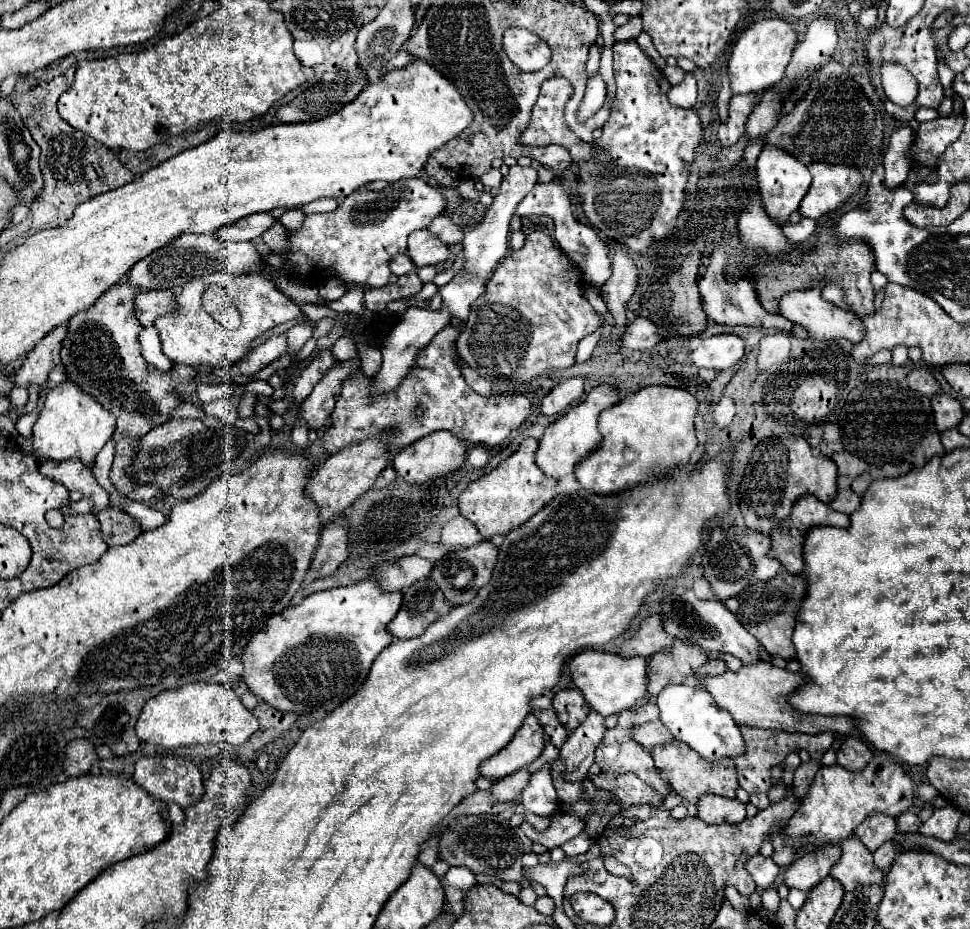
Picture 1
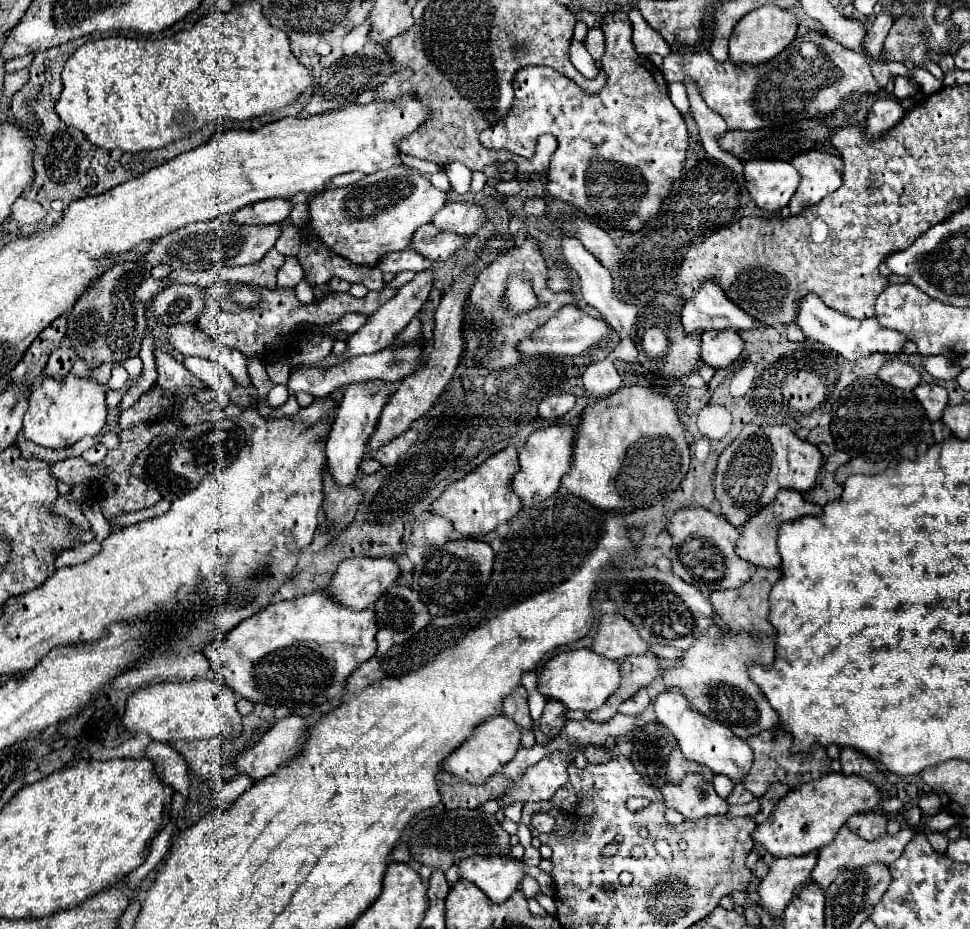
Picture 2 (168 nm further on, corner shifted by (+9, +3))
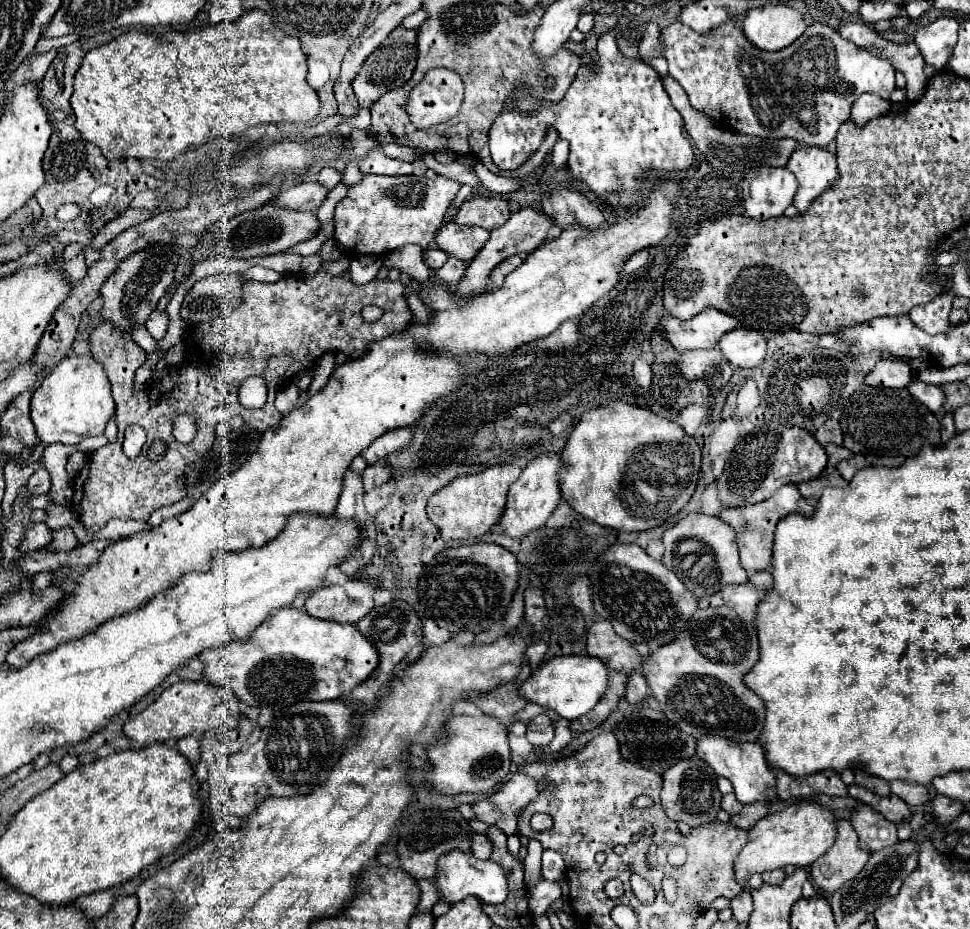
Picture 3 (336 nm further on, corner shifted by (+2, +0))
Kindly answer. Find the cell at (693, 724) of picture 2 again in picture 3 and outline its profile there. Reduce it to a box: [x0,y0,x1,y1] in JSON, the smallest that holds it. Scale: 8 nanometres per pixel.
[697,737,777,805]

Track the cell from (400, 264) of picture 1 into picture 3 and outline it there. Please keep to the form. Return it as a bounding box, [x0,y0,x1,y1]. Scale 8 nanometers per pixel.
[423,249,447,271]

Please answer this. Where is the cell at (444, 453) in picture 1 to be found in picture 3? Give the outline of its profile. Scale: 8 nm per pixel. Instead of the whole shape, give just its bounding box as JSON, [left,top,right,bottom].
[361,427,413,465]

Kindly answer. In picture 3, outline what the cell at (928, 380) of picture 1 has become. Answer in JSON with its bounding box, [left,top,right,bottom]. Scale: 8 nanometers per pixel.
[865,359,913,389]

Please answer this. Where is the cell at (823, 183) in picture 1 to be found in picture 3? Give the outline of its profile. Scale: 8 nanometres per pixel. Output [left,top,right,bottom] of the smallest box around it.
[787,147,839,213]

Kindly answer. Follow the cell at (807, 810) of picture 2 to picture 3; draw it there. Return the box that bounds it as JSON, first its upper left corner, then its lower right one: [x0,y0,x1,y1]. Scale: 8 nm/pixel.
[735,801,835,891]

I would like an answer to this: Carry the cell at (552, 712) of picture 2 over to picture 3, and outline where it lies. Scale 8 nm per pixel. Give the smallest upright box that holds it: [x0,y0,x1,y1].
[525,715,553,747]

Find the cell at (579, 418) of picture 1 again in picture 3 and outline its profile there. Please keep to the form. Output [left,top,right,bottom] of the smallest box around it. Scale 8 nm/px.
[499,453,561,539]

